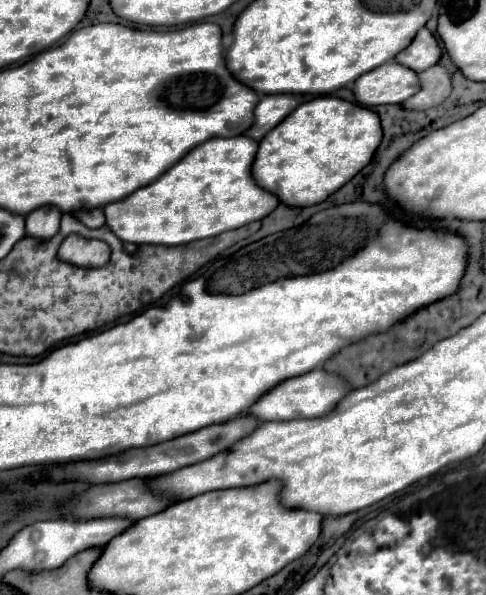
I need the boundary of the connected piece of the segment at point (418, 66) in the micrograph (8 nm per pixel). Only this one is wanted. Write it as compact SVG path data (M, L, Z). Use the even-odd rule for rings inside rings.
M420 29L420 33L416 35L416 41L412 41L412 45L408 45L408 49L404 49L404 53L396 55L396 61L400 61L400 65L408 65L414 71L424 71L432 65L436 65L442 57L442 49L438 45L438 39L432 35L430 29Z

